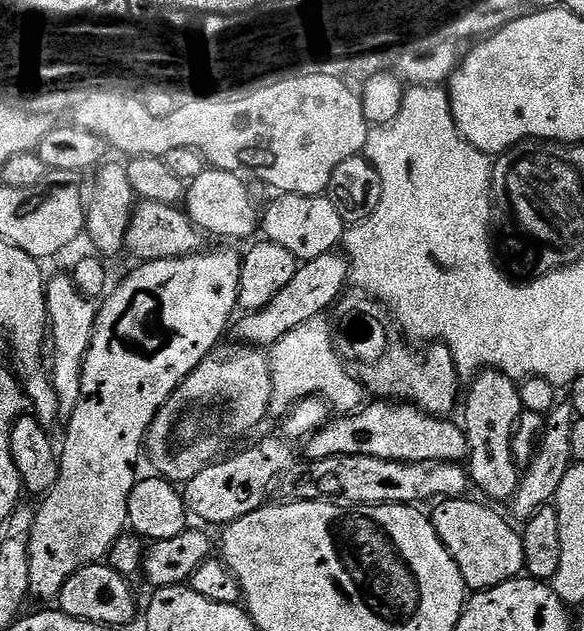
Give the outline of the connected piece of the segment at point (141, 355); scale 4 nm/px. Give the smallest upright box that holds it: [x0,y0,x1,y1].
[30,245,241,600]

